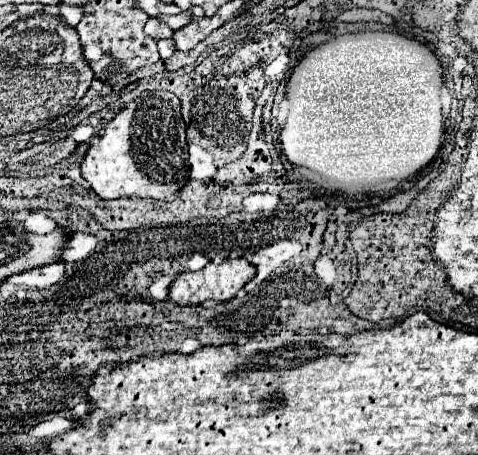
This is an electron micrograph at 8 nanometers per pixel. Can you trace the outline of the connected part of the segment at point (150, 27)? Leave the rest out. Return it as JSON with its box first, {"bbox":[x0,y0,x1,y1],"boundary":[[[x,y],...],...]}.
{"bbox":[144,17,174,41],"boundary":[[[156,17],[148,19],[148,23],[144,25],[144,31],[146,31],[146,35],[150,35],[156,41],[158,39],[170,39],[172,33],[174,33],[162,19],[156,19]]]}

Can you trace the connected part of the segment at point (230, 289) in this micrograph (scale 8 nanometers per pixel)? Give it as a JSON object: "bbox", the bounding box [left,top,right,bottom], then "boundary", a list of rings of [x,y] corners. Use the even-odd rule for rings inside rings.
{"bbox":[170,259,256,305],"boundary":[[[226,259],[222,265],[214,265],[214,263],[208,263],[204,269],[192,273],[192,271],[186,271],[182,273],[170,287],[170,301],[178,303],[178,305],[202,305],[206,301],[216,301],[216,303],[222,303],[222,301],[230,301],[236,297],[236,293],[250,281],[254,279],[256,275],[256,267],[252,263],[248,263],[246,259]]]}

